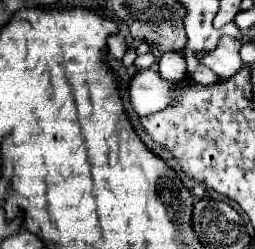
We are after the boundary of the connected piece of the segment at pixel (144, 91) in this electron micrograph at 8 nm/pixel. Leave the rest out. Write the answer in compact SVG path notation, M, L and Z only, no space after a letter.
M139 70L129 82L129 98L131 106L139 116L149 116L157 110L163 110L171 100L171 88L177 84L169 84L159 78L155 70Z

